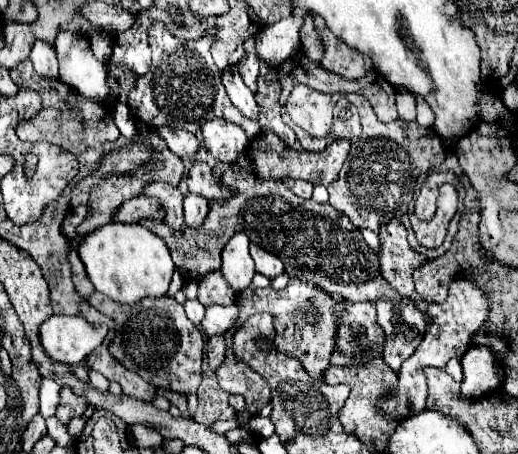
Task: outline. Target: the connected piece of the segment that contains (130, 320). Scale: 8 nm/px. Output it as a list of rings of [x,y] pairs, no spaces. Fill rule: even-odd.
[[[94,293],[88,303],[100,307],[102,313],[114,319],[116,339],[110,343],[110,353],[118,363],[136,371],[142,379],[164,371],[172,391],[182,395],[196,393],[202,381],[202,335],[194,323],[184,319],[184,307],[176,299],[160,297],[142,299],[136,305],[120,305],[100,293]]]

